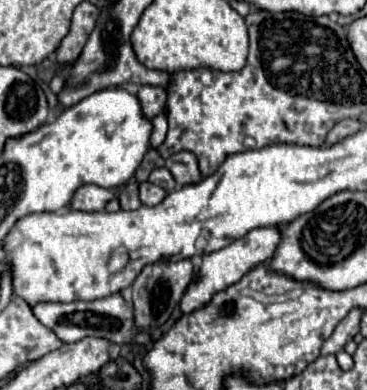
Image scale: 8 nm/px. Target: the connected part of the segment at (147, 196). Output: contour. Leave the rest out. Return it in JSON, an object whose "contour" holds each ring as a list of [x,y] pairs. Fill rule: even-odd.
{"contour":[[[141,182],[139,184],[139,196],[141,196],[141,202],[145,206],[157,206],[159,202],[163,202],[167,192],[161,186],[155,186],[151,182]]]}

